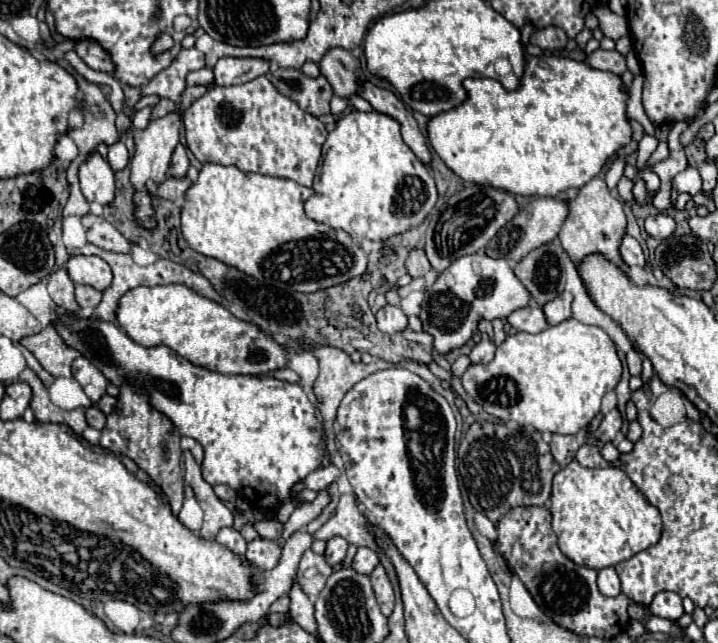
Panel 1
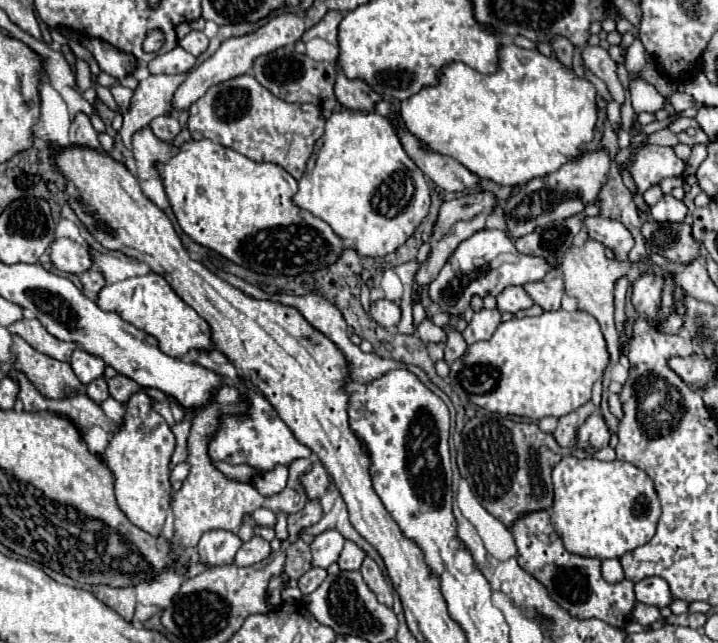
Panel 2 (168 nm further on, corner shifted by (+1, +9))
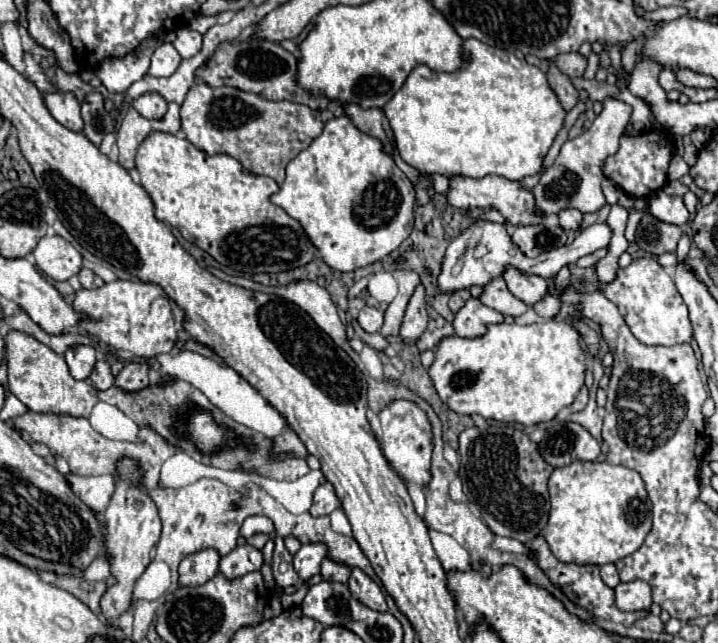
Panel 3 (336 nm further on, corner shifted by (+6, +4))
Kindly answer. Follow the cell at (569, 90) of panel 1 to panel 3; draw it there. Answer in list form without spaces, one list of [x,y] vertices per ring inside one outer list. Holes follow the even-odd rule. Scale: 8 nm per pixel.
[[[465,39],[463,53],[467,59],[461,69],[453,73],[435,73],[425,65],[417,65],[405,79],[405,85],[385,103],[383,113],[395,133],[401,159],[421,173],[439,173],[445,177],[461,175],[481,179],[485,175],[501,175],[511,181],[521,181],[535,175],[541,171],[543,157],[565,119],[565,109],[551,91],[545,73],[517,59],[513,53],[485,45],[477,39]]]

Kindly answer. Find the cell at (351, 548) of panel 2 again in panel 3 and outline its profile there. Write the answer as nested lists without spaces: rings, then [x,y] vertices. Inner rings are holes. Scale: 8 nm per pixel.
[[[325,559],[321,561],[321,577],[325,581],[337,581],[337,583],[347,583],[351,575],[351,569],[347,565],[341,565],[341,563],[335,563],[331,559]]]

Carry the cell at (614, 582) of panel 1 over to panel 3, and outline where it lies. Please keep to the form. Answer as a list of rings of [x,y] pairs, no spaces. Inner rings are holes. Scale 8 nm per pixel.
[[[607,563],[601,567],[601,579],[609,585],[609,587],[617,587],[619,585],[619,573],[617,567],[613,563]]]

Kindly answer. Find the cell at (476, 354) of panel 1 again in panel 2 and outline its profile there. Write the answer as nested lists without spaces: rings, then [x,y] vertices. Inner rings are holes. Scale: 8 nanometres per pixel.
[[[484,308],[480,312],[474,312],[474,318],[468,324],[468,328],[462,332],[462,336],[468,346],[474,342],[480,342],[480,340],[490,340],[492,334],[496,332],[498,324],[500,324],[500,312]]]

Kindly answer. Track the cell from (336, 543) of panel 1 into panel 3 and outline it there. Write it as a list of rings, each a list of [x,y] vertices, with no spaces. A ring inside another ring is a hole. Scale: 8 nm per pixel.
[[[307,543],[293,555],[293,567],[301,579],[309,579],[319,573],[319,565],[327,555],[327,547],[323,543]]]

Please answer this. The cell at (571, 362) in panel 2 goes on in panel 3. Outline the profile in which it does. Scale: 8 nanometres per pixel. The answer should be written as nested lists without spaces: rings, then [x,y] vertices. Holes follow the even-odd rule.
[[[549,319],[533,325],[487,325],[485,335],[481,337],[443,337],[435,349],[435,361],[427,373],[437,389],[437,395],[451,411],[531,427],[541,421],[551,421],[563,407],[569,407],[575,401],[585,377],[585,353],[579,339],[581,333],[563,319]]]

